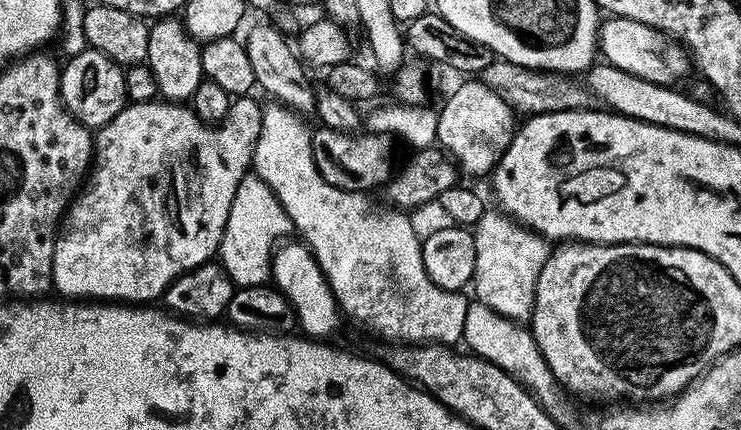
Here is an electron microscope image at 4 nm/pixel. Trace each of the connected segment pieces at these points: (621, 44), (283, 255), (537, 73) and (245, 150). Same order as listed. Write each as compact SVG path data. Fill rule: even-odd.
M612 16L601 23L598 48L607 63L618 66L618 70L638 74L638 78L646 78L646 82L672 86L680 82L676 80L682 79L687 74L688 68L690 72L689 53L677 41L673 40L671 36L667 36L666 33L659 32L654 26L646 26L642 22L625 16Z
M284 242L277 247L272 261L271 283L283 292L296 313L299 331L308 338L328 338L342 321L342 313L336 303L332 288L322 274L312 251L303 242Z
M499 58L480 73L480 79L517 113L526 116L538 113L560 113L562 110L588 109L595 107L596 104L593 93L585 85L572 82L571 77L561 73L545 72L543 69L518 66Z
M251 95L233 99L226 118L215 126L205 124L187 105L155 100L150 103L125 105L110 123L100 128L94 138L93 163L86 187L68 205L56 238L52 263L52 288L60 291L57 293L61 297L72 302L123 302L129 306L144 306L149 302L159 301L165 290L182 274L209 263L217 255L219 244L222 242L226 218L230 214L230 202L234 202L234 190L238 190L238 182L242 182L242 178L249 175L252 168L252 151L256 149L258 134L262 134L264 108L258 101L252 99Z

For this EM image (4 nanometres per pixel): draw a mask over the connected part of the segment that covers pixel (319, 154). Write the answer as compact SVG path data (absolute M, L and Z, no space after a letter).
M322 126L315 129L312 135L312 153L322 178L326 179L330 185L347 192L370 192L370 189L376 186L381 187L391 179L394 170L394 167L392 168L392 144L394 145L393 139L387 133L360 132L355 134Z

